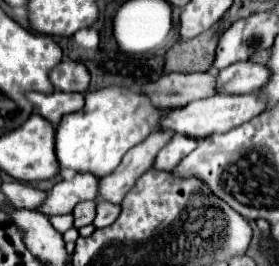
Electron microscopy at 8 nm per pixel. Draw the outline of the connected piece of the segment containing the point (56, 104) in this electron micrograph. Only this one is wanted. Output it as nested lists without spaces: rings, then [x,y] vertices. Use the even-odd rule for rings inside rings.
[[[54,91],[50,95],[28,93],[28,99],[34,103],[34,109],[52,125],[58,125],[58,121],[66,113],[74,113],[84,107],[84,93],[64,93],[64,91]]]

